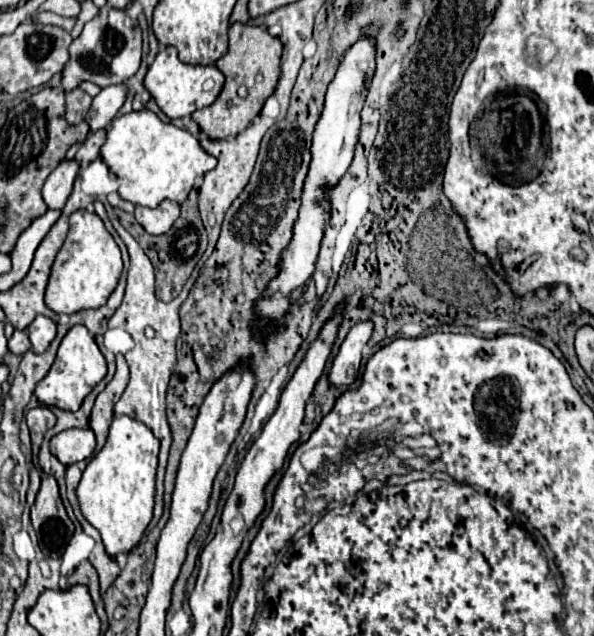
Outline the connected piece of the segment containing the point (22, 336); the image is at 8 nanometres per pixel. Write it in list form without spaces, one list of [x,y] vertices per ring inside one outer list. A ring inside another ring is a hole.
[[[14,330],[12,338],[8,340],[8,350],[16,356],[22,356],[30,350],[30,340],[28,340],[28,334],[24,330]]]

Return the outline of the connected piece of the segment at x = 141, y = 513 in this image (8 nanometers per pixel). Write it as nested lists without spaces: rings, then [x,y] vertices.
[[[114,416],[104,448],[88,462],[82,474],[78,484],[80,510],[100,532],[112,558],[120,552],[130,552],[152,520],[158,448],[158,438],[142,422],[130,416]]]

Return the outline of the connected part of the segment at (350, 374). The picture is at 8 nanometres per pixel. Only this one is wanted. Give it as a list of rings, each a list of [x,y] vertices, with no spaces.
[[[358,322],[352,326],[348,336],[338,348],[338,354],[332,360],[332,368],[328,374],[328,382],[332,386],[350,386],[356,382],[360,360],[362,360],[362,348],[372,336],[372,322]]]

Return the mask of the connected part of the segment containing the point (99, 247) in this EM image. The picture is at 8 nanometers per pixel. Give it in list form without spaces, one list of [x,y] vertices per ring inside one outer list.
[[[78,210],[70,216],[68,236],[52,264],[44,302],[56,314],[76,314],[80,310],[100,308],[114,292],[120,274],[122,274],[120,248],[106,230],[104,222],[96,214]]]

